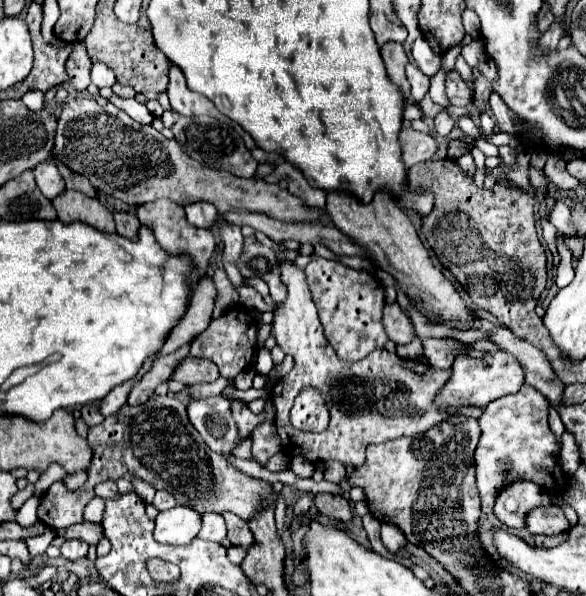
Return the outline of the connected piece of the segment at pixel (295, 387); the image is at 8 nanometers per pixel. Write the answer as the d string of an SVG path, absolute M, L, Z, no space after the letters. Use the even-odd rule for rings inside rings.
M283 260L281 276L287 284L287 300L281 308L275 310L273 336L277 340L277 346L281 346L285 354L291 354L295 358L293 370L273 386L273 406L277 410L275 426L283 444L283 454L303 456L311 462L337 460L343 466L359 468L365 460L365 446L369 444L413 436L417 432L433 428L441 420L455 414L475 418L481 416L481 408L439 412L433 406L435 392L447 382L447 376L451 376L449 370L435 370L423 360L403 360L395 352L391 354L387 350L375 350L359 362L341 362L323 336L323 328L303 268L299 268L293 260ZM307 386L315 386L321 392L325 390L331 398L331 420L327 430L319 434L295 430L289 422L293 400Z

